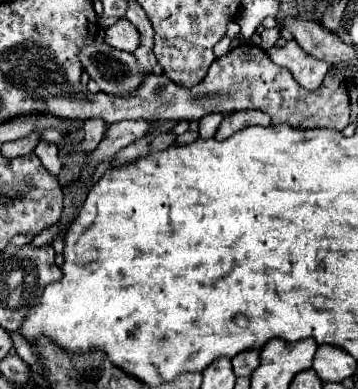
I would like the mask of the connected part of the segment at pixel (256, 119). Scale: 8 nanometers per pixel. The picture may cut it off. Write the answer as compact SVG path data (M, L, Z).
M237 111L237 113L229 113L223 117L217 133L215 133L215 139L217 141L223 141L227 137L231 137L233 133L249 127L249 125L261 125L261 127L269 127L271 125L271 119L267 113L263 111Z

